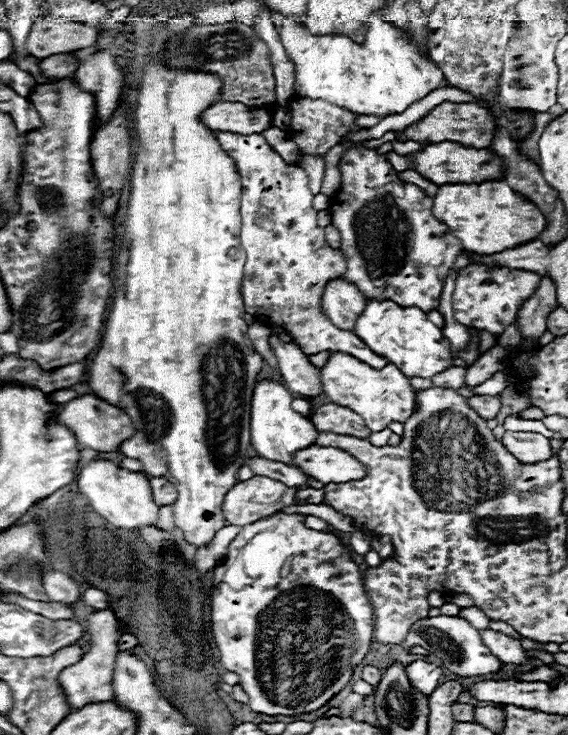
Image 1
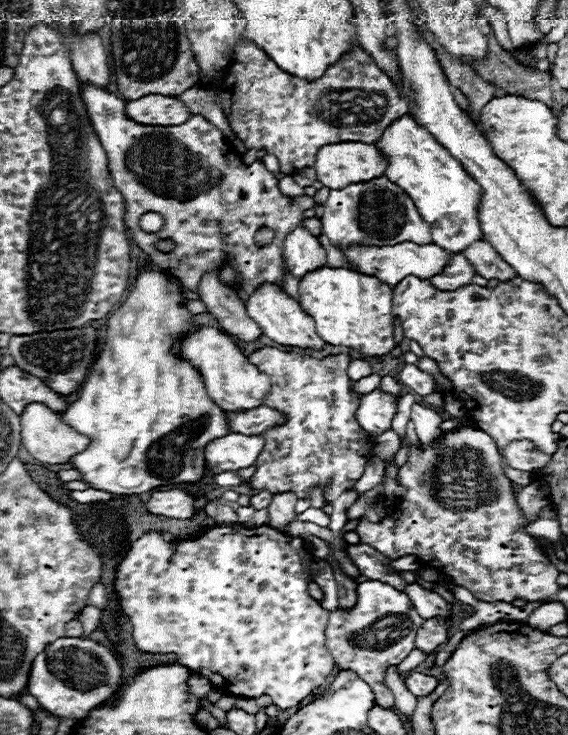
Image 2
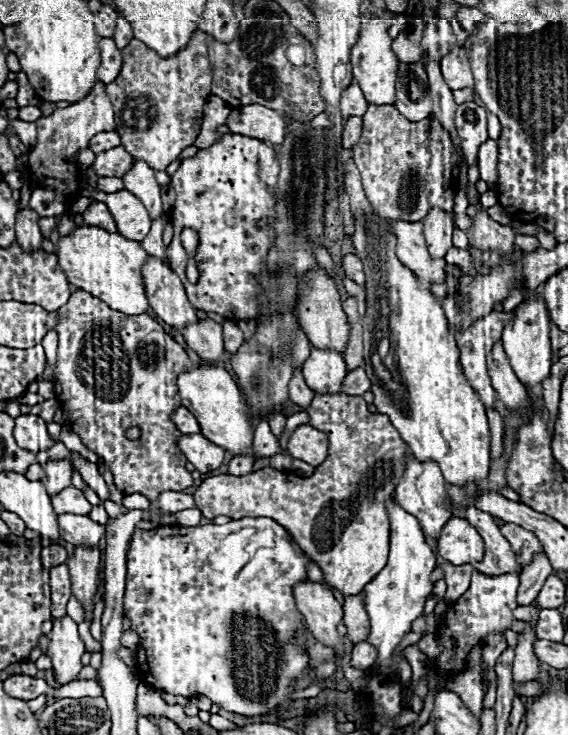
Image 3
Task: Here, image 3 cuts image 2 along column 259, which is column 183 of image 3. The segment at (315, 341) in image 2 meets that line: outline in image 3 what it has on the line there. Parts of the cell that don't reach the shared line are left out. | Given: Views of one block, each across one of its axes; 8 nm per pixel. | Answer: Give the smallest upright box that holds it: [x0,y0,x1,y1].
[142,256,196,328]

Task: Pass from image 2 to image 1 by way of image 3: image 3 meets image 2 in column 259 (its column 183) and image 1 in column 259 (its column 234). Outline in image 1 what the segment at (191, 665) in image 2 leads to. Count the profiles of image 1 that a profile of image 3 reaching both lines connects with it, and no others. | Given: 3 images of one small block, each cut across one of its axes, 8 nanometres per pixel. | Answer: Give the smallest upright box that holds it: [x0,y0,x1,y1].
[210,512,374,716]

